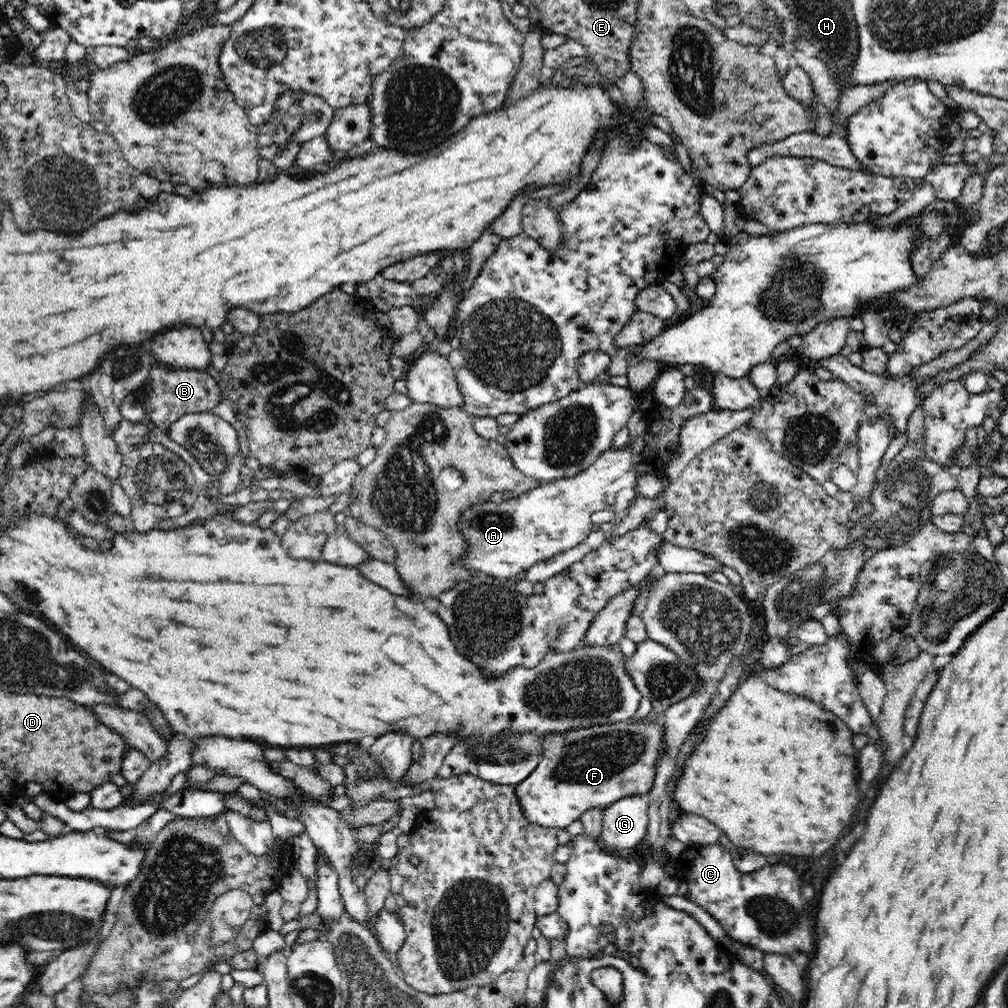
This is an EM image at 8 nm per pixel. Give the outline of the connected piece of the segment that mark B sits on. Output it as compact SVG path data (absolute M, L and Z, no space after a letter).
M154 366L147 380L150 388L139 392L139 399L154 427L170 427L180 416L184 416L183 414L211 411L221 401L220 388L207 372Z

